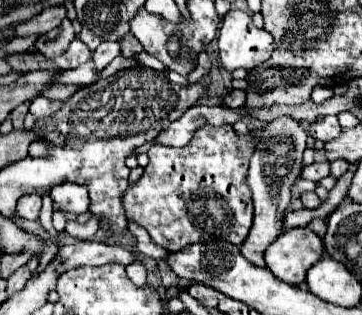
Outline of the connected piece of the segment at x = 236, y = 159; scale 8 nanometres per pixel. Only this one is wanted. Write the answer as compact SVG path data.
M202 125L196 129L192 141L186 147L164 147L154 143L148 151L150 163L146 165L142 177L134 185L130 185L126 193L122 193L126 219L136 221L150 233L150 239L156 245L172 253L182 251L184 247L190 247L194 243L208 243L214 239L240 245L246 239L254 217L252 197L246 185L246 171L256 145L258 141L252 135L238 137L232 125Z

